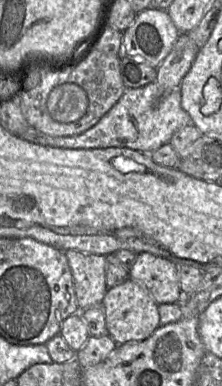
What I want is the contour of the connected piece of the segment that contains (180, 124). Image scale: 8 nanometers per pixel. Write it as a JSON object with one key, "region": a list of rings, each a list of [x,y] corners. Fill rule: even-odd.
{"region":[[[154,81],[140,88],[126,88],[116,104],[89,130],[75,136],[54,137],[29,126],[19,136],[41,146],[63,149],[129,148],[142,153],[152,153],[169,143],[172,135],[191,124],[190,115],[181,106],[179,89],[158,100],[158,85]]]}

